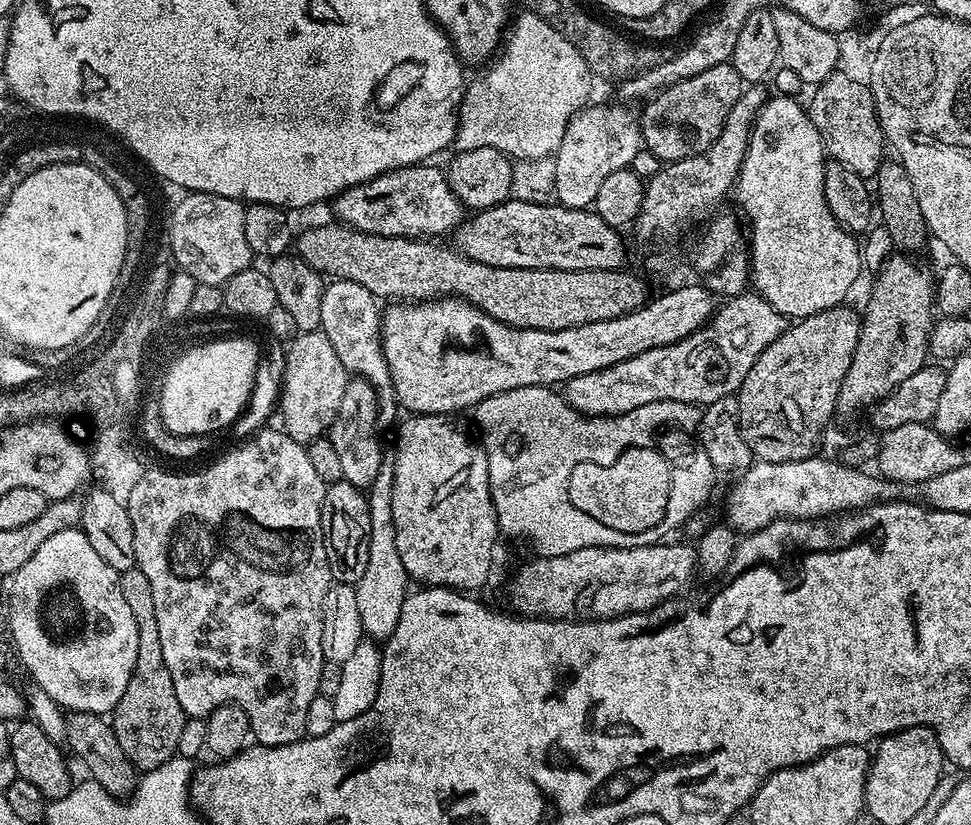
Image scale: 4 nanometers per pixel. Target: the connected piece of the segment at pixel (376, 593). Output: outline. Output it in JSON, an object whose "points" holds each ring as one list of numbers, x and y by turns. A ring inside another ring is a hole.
{"points":[[385,451,382,466,378,466,378,478,366,489,370,510,370,534,368,535,368,561,362,578,354,586,358,594,358,618,364,627,365,637,383,642,394,634,398,614,402,614,402,602,410,591,410,577,402,558,398,558,398,542,394,542,394,458,395,451]]}

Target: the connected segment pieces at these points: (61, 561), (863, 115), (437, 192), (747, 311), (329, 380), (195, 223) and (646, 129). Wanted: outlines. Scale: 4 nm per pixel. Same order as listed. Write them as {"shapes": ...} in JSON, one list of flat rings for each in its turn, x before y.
{"shapes":[[[75,527,46,538,26,566,10,577,10,584,12,593,6,597,8,632,15,655,20,655,34,683,68,712,111,713,126,694,126,682,130,682,134,662,138,662,138,626,126,598,122,598,120,573,94,551,86,534]],[[837,70,830,78,815,85,813,92,816,93,810,103,810,115,824,143,825,153,831,159,842,162,842,166,854,170,854,174,865,178,875,177,886,159,886,141,872,89,867,83,860,81,859,84,854,77]],[[421,162,411,168,397,168,394,172,384,172,372,180,347,188,331,201,330,208,336,211,335,219,349,228,375,236,444,238,440,236,448,231,449,235,460,227,466,209,454,190,450,190,445,169,434,165]],[[741,294,723,301,724,304,715,309,711,320,703,324,697,332,674,342,670,346,658,346,654,350,646,350,646,354,638,354,634,358,626,358,626,362,614,362,614,366,606,366,602,370,594,370,590,374,578,374,563,385,562,395,571,408,576,408,585,416,617,416,626,414,638,406,650,406,650,402,686,402,697,406,707,406,722,398,739,393,746,374,750,374,750,366,758,362,762,350,770,346,784,332,786,318,770,302,766,302,758,294]],[[323,331,301,332,287,345,284,380,281,382,278,416,284,419,283,431,299,444,307,446,311,440,319,440,331,428,338,406,342,406,342,394,350,373,342,366,330,338]],[[188,192,176,204,168,224,168,244,172,247,175,267,190,274,197,284,223,286,234,274,253,267,250,242,246,242,245,205,218,194]],[[729,62,710,66,710,70,702,70,702,74,694,74,690,78,680,80,676,84,655,93,643,105,643,107,645,106,644,113,641,111,638,116,638,136,643,147,648,148,650,154,654,154,662,162,690,158,694,154,705,152,710,146,710,142,714,142,714,138,718,138,718,134,722,134,726,114,730,114,734,102,738,102,741,91,742,81,738,70,734,70,734,66]]]}

